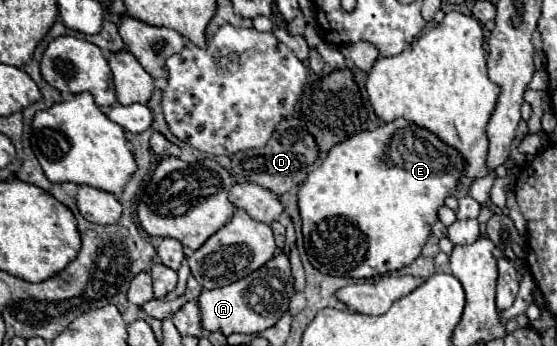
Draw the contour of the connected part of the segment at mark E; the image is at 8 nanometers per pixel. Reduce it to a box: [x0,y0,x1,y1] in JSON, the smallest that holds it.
[297,119,465,279]

